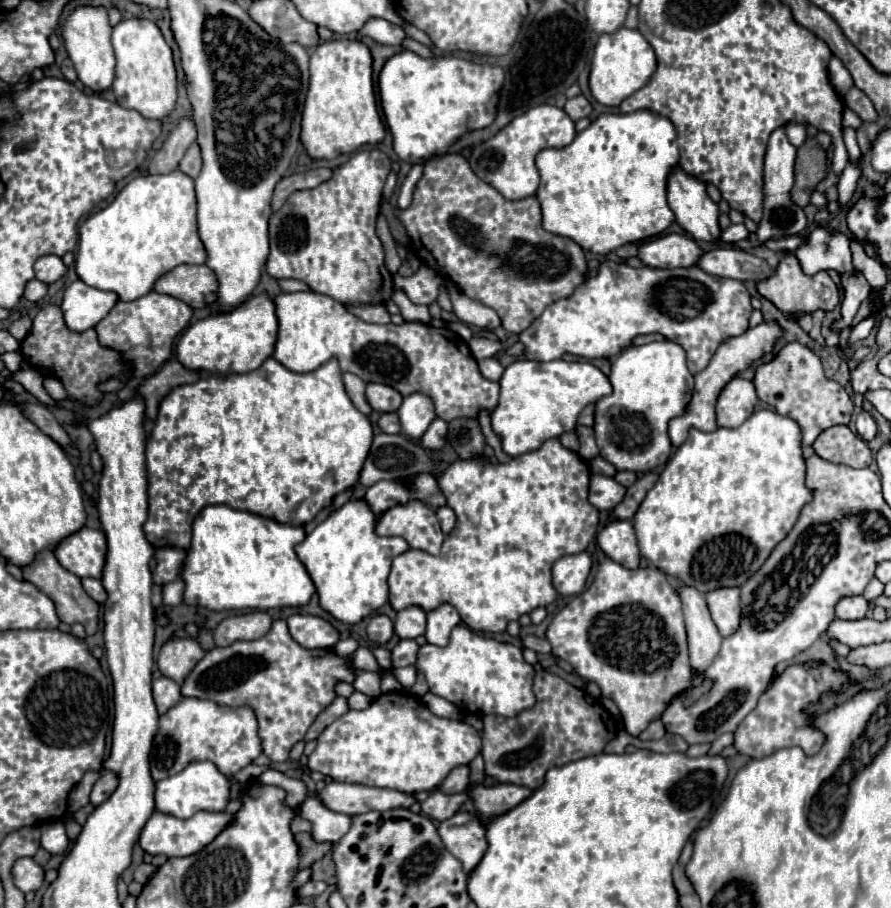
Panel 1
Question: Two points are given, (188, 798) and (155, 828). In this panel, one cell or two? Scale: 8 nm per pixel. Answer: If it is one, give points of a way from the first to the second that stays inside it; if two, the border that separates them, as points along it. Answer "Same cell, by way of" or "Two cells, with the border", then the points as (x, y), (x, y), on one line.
Two cells, with the border (156, 809), (159, 812), (171, 814), (171, 816), (180, 819), (191, 818), (197, 812), (202, 811), (224, 811)

